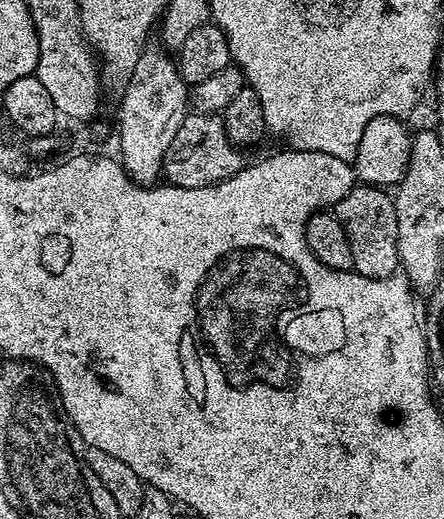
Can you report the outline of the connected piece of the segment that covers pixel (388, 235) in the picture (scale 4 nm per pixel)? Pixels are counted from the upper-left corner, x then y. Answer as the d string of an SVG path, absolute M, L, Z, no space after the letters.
M358 184L348 190L335 206L335 215L347 231L351 243L353 269L360 277L370 277L378 281L392 277L398 272L401 256L399 255L399 223L395 215L393 197L384 188L375 185Z

